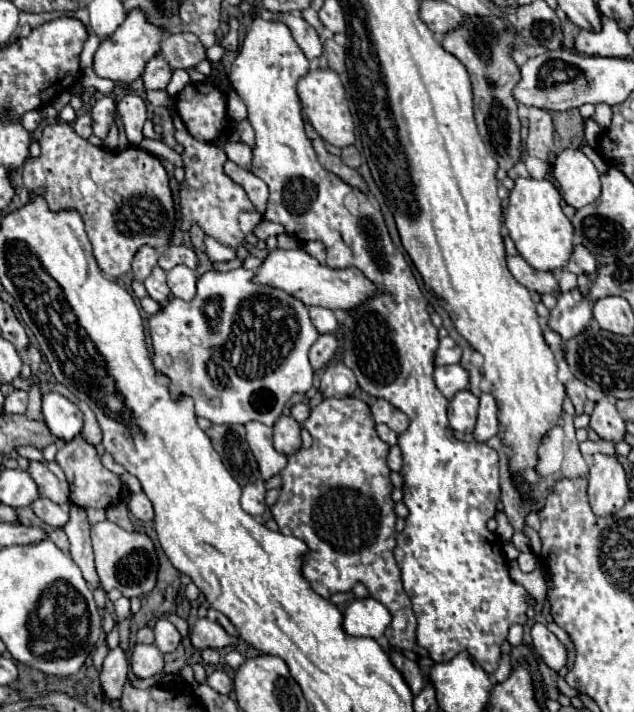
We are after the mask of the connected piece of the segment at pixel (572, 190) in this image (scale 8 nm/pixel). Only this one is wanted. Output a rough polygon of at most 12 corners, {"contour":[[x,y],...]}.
{"contour":[[564,149],[552,173],[574,209],[600,197],[598,171],[580,149]]}

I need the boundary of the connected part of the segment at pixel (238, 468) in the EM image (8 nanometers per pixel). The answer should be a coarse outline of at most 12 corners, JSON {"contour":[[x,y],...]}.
{"contour":[[210,425],[224,467],[244,487],[260,477],[244,425]]}

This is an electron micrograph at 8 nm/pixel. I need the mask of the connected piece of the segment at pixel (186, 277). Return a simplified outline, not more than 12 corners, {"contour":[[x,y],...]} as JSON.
{"contour":[[186,265],[168,271],[174,297],[196,295],[196,271]]}

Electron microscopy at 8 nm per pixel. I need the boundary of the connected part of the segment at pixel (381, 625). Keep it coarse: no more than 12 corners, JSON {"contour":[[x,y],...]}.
{"contour":[[372,597],[344,613],[354,637],[378,639],[390,625],[388,609]]}

